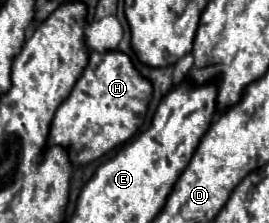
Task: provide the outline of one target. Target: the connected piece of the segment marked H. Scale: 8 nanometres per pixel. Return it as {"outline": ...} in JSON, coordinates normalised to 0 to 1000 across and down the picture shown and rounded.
{"outline":[[[342,229],[312,327],[201,516],[178,650],[245,659],[268,740],[320,740],[431,650],[468,641],[520,578],[565,453],[565,417],[565,372],[513,327],[468,238]]]}

